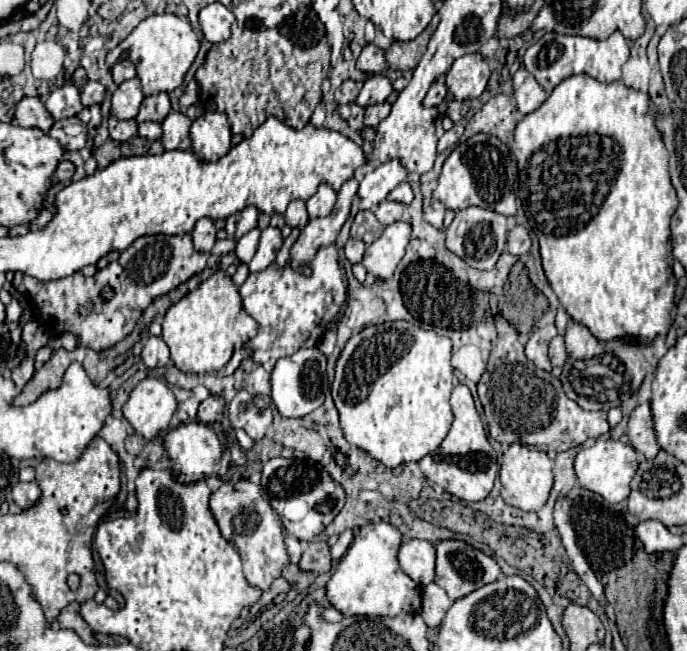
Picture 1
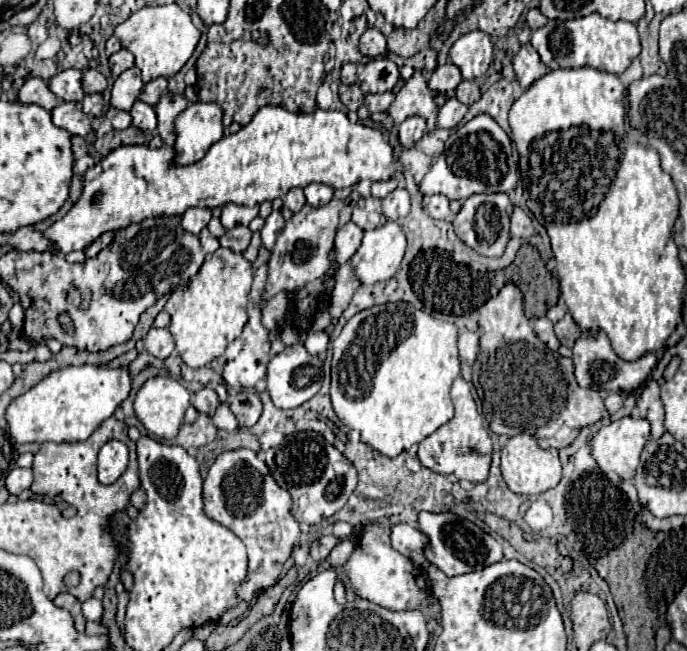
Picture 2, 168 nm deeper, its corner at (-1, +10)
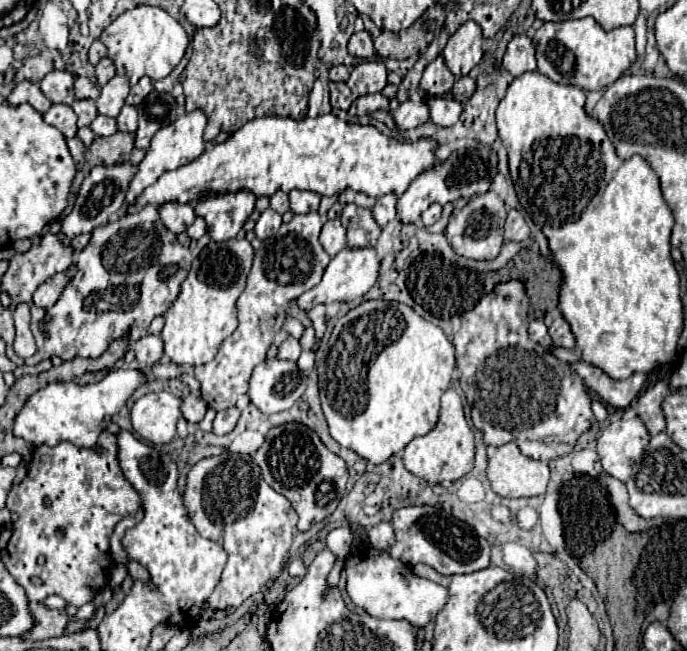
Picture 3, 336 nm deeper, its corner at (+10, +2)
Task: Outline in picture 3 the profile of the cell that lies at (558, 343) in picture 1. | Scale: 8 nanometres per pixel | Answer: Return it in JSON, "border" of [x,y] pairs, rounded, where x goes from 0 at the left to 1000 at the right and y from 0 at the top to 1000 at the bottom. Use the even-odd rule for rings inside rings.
{"border":[[[811,484],[805,490],[805,496],[799,502],[799,512],[802,512],[802,521],[805,521],[808,530],[825,533],[825,536],[834,536],[837,533],[837,518],[831,512],[831,502],[828,502],[828,496],[817,484]]]}

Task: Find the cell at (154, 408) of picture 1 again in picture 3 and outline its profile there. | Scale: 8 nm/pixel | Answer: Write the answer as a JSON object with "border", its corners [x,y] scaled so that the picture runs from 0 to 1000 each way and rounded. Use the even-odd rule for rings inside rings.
{"border":[[[234,601],[217,604],[197,616],[191,628],[194,659],[226,684],[246,680],[255,671],[255,653],[263,641],[263,613]]]}

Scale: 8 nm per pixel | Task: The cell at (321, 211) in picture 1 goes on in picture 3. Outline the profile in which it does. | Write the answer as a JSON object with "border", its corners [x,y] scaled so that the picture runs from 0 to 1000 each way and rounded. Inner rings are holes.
{"border":[[[424,293],[421,309],[424,309],[424,324],[426,327],[450,327],[461,324],[464,318],[464,300],[456,293]]]}

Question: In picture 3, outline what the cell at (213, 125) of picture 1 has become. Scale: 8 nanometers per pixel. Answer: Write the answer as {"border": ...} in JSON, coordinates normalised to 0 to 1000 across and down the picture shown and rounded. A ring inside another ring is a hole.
{"border":[[[278,171],[278,174],[269,174],[263,177],[255,189],[231,198],[226,207],[223,207],[223,217],[220,217],[220,226],[211,232],[211,241],[208,247],[199,253],[199,266],[194,269],[191,281],[188,281],[188,290],[185,290],[185,315],[194,315],[194,309],[217,287],[223,284],[237,266],[243,263],[252,263],[252,260],[261,260],[272,250],[278,250],[281,244],[287,244],[295,232],[298,232],[298,217],[295,217],[295,198],[298,198],[298,174],[293,171]]]}

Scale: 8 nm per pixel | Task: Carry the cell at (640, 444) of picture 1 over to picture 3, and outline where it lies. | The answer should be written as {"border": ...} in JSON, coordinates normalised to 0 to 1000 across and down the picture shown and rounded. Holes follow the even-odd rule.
{"border":[[[956,585],[953,591],[942,594],[927,616],[927,637],[936,644],[939,656],[945,659],[948,668],[956,668],[968,659],[968,641],[965,641],[965,628],[962,619],[974,604],[974,591],[971,585]]]}

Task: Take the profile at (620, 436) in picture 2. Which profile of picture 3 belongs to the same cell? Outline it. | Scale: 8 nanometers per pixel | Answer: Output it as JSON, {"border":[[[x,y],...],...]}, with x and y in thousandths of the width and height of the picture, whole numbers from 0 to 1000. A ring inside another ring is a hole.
{"border":[[[930,641],[898,644],[884,653],[869,677],[875,717],[884,730],[913,739],[924,708],[945,684],[945,662]]]}

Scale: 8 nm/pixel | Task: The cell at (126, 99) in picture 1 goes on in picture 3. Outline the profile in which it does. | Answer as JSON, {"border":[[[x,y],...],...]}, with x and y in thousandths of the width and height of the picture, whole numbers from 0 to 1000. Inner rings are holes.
{"border":[[[167,115],[156,131],[147,134],[147,146],[141,152],[144,174],[170,180],[185,146],[188,146],[188,124],[182,124],[182,118],[176,115]]]}

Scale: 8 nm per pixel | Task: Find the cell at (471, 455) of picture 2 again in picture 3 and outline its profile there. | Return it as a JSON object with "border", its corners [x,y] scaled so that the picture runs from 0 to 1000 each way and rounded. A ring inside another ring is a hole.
{"border":[[[651,598],[648,607],[642,610],[642,634],[633,659],[616,671],[604,671],[590,687],[587,711],[601,730],[624,742],[642,742],[642,739],[665,739],[674,730],[680,730],[689,720],[689,702],[691,702],[689,662],[677,647],[671,613],[662,598]]]}

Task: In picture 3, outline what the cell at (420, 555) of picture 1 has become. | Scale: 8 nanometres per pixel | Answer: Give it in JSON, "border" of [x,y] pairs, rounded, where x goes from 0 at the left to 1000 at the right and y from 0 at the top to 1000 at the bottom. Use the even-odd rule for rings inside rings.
{"border":[[[555,800],[555,803],[543,806],[534,816],[534,825],[537,825],[540,840],[555,843],[555,846],[566,846],[566,840],[575,834],[575,819],[572,819],[572,810],[566,800]]]}

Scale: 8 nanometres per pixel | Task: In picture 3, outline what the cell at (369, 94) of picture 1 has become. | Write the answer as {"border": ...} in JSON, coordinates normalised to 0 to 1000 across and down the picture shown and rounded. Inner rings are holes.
{"border":[[[528,94],[514,103],[511,118],[505,121],[514,146],[552,143],[563,131],[563,103],[557,94]]]}

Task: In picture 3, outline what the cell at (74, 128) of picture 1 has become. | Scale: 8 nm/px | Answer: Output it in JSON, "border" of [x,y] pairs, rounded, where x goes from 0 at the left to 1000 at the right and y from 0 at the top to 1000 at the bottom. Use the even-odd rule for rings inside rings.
{"border":[[[74,161],[74,167],[63,177],[63,183],[71,192],[83,195],[98,214],[109,210],[112,204],[112,177],[100,161]]]}

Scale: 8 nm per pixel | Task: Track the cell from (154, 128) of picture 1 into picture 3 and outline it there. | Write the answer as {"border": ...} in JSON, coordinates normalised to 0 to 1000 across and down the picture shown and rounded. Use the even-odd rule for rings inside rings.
{"border":[[[179,161],[173,180],[170,180],[170,198],[173,201],[188,201],[197,204],[199,201],[199,167],[191,161]]]}

